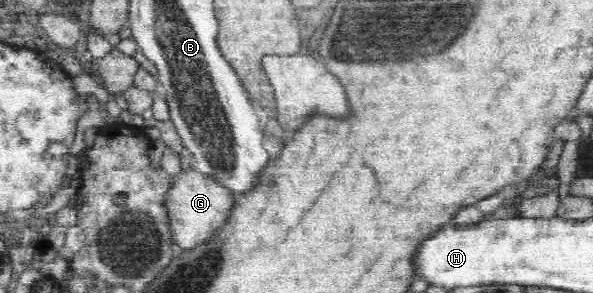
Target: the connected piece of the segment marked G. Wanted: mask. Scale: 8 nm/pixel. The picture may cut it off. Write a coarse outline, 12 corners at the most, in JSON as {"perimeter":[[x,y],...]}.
{"perimeter":[[196,169],[172,181],[163,203],[176,245],[211,239],[236,193]]}

